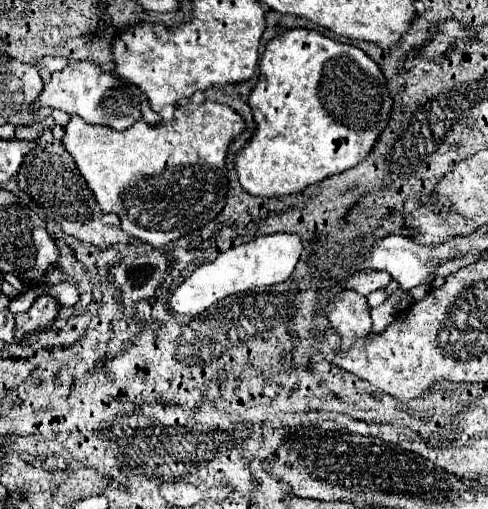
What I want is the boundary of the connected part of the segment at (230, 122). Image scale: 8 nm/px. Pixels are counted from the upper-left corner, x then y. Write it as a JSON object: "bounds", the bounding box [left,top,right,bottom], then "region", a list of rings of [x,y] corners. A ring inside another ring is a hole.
{"bounds":[63,100,245,248],"region":[[[205,100],[203,104],[189,102],[175,108],[173,120],[169,122],[151,126],[139,120],[137,124],[133,124],[133,128],[127,128],[123,132],[105,128],[105,126],[91,126],[85,120],[73,116],[71,122],[65,126],[63,144],[67,152],[73,154],[77,168],[81,176],[85,176],[101,210],[115,212],[121,220],[121,228],[133,238],[145,244],[151,244],[155,248],[161,248],[181,236],[187,236],[203,228],[223,210],[225,206],[223,180],[225,180],[225,192],[229,186],[225,156],[227,156],[229,144],[243,130],[245,130],[245,122],[241,114],[237,114],[233,108],[225,104]]]}

